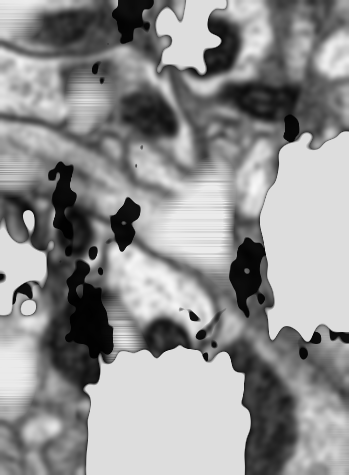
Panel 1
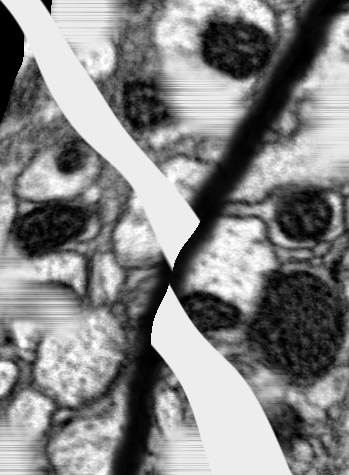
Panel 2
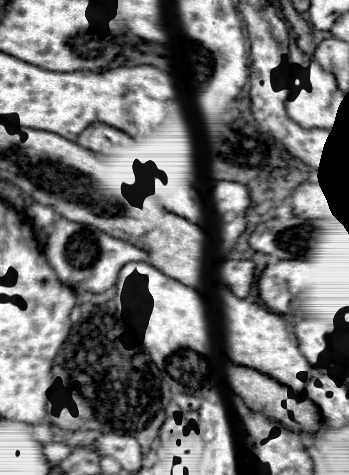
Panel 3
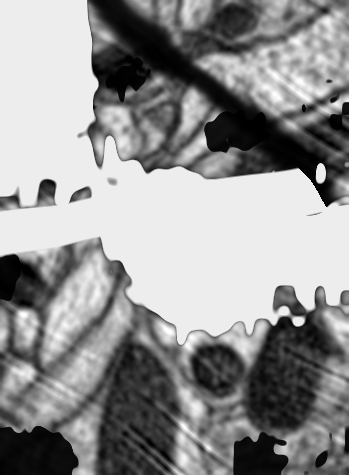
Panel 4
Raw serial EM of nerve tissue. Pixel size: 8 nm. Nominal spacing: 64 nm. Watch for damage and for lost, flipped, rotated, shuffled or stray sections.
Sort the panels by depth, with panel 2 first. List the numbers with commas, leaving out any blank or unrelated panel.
2, 1, 3, 4

